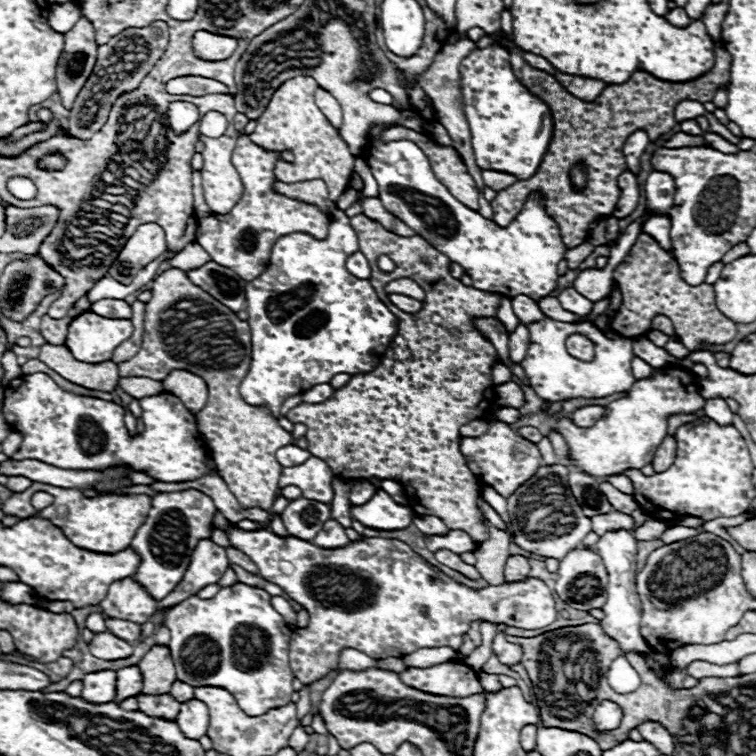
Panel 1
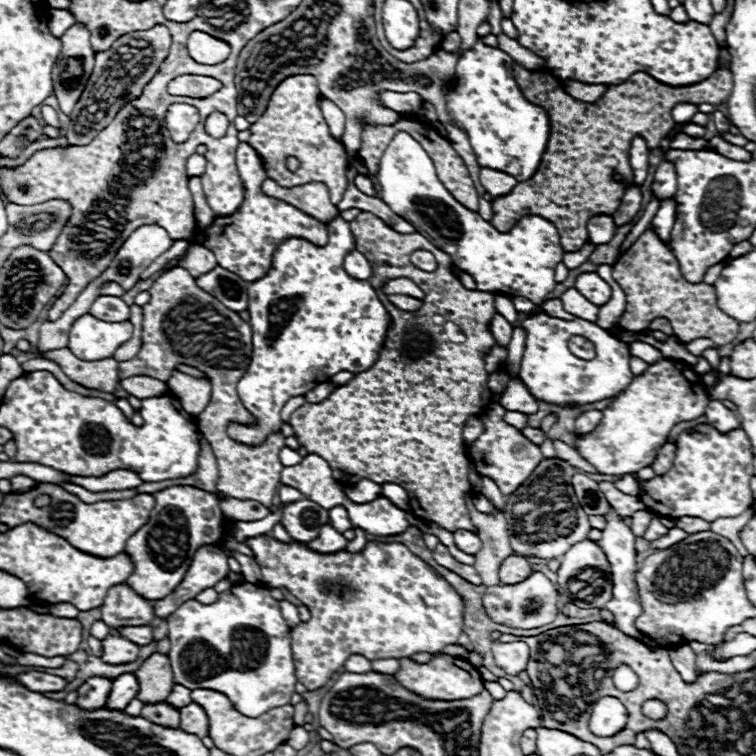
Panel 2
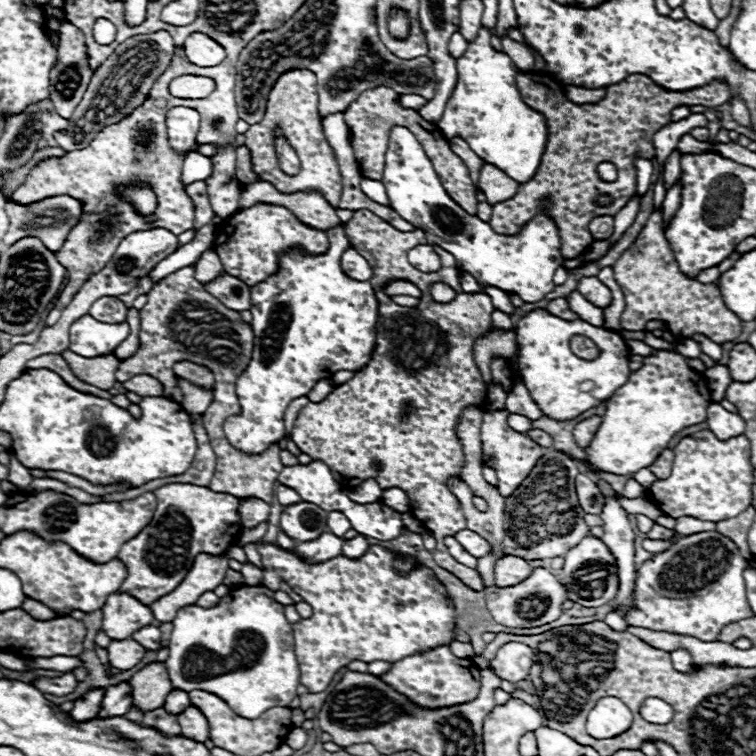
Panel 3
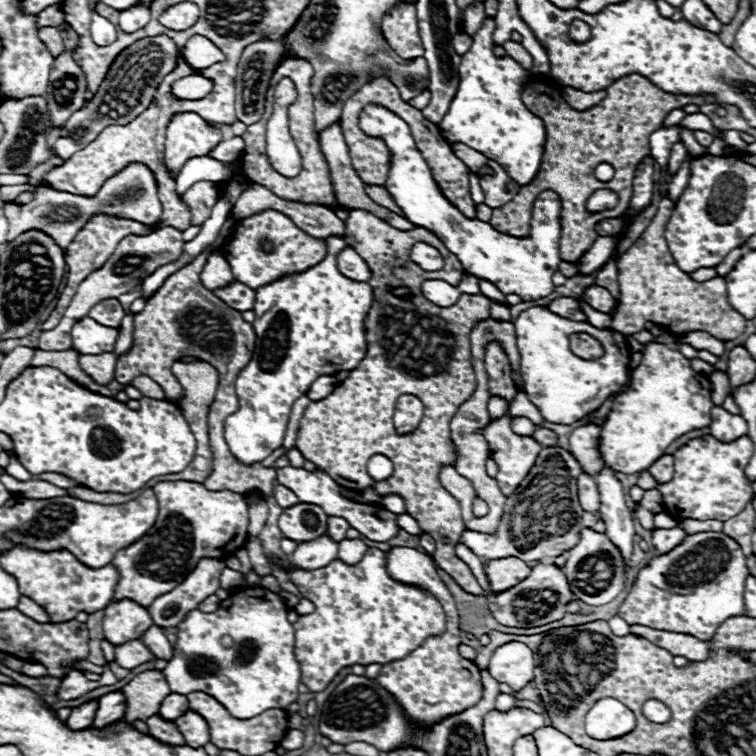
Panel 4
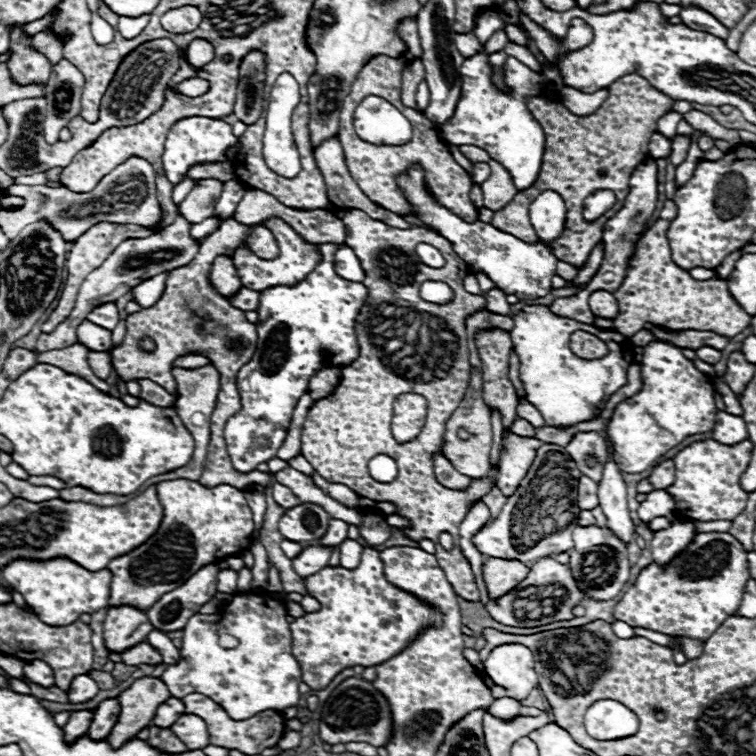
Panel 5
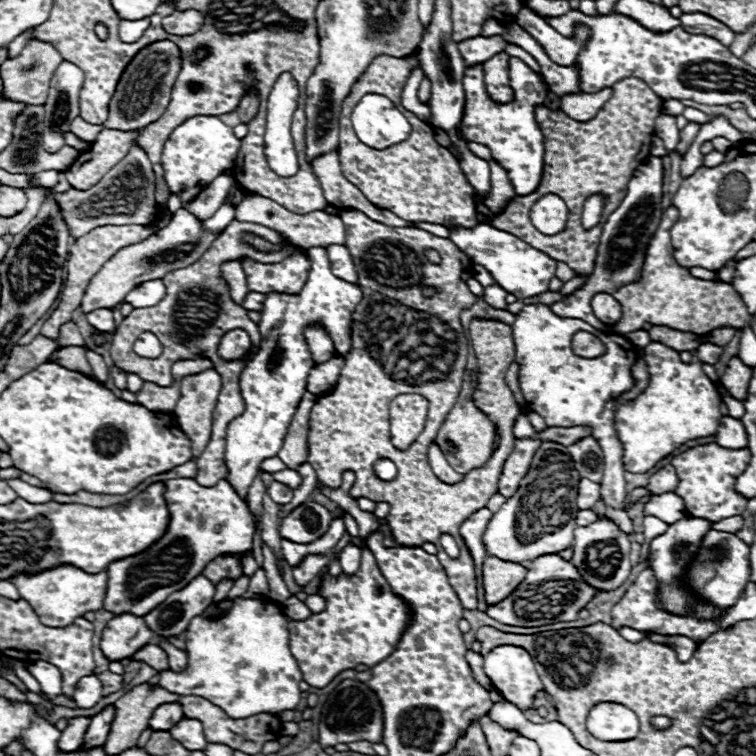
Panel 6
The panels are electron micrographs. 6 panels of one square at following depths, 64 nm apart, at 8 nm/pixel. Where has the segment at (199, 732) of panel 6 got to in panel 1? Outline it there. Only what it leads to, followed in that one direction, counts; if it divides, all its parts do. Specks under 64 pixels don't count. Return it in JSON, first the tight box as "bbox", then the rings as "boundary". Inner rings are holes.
{"bbox":[176,698,210,740],"boundary":[[[196,698],[184,702],[176,716],[176,724],[182,730],[182,734],[186,734],[188,738],[196,738],[196,740],[206,736],[208,720],[210,720],[208,706]]]}

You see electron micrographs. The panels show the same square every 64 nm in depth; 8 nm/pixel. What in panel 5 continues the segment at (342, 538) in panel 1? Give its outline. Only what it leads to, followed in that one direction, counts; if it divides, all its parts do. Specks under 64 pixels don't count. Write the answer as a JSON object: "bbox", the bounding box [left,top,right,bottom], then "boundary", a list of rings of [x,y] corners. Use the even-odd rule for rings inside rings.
{"bbox":[292,542,332,578],"boundary":[[[318,542],[304,546],[302,552],[296,558],[292,558],[296,574],[300,578],[304,578],[304,576],[310,576],[310,574],[322,570],[324,566],[328,566],[330,554],[332,554],[332,546],[322,546]]]}

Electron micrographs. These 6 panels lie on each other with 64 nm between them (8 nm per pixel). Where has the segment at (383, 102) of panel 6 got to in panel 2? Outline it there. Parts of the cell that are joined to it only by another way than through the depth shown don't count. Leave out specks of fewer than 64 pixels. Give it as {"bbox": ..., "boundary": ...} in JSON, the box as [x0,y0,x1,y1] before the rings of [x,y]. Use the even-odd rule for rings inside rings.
{"bbox":[376,132,564,304],"boundary":[[[398,132],[390,146],[384,150],[376,174],[382,190],[380,198],[386,206],[410,222],[416,232],[422,232],[434,246],[450,254],[454,266],[468,272],[478,290],[500,292],[510,298],[524,296],[534,304],[542,304],[546,294],[554,290],[554,270],[562,262],[564,250],[560,244],[558,228],[538,216],[530,214],[520,218],[510,232],[498,232],[490,222],[482,220],[476,212],[464,208],[438,180],[436,170],[424,148],[406,132]]]}

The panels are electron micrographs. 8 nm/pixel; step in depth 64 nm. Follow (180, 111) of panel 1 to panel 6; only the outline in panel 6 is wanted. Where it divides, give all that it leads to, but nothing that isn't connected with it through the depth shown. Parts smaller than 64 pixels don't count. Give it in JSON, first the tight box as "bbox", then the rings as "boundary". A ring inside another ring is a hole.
{"bbox":[162,116,240,202],"boundary":[[[194,116],[180,126],[176,126],[162,150],[164,178],[170,192],[182,192],[182,202],[192,200],[208,182],[234,166],[236,154],[240,150],[240,140],[234,136],[232,126],[226,126],[216,116]]]}

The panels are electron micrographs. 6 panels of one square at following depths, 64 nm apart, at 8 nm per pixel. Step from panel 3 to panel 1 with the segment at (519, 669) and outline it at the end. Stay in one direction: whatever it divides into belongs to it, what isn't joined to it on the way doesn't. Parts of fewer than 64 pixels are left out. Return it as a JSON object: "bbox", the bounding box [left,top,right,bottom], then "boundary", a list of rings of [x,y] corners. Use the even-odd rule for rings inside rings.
{"bbox":[492,632,522,666],"boundary":[[[498,632],[498,634],[496,634],[496,638],[494,638],[494,642],[492,642],[492,650],[494,650],[496,658],[498,658],[502,664],[506,664],[506,666],[516,664],[516,662],[520,662],[520,658],[522,658],[520,646],[506,642],[506,634],[504,634],[504,632]]]}

